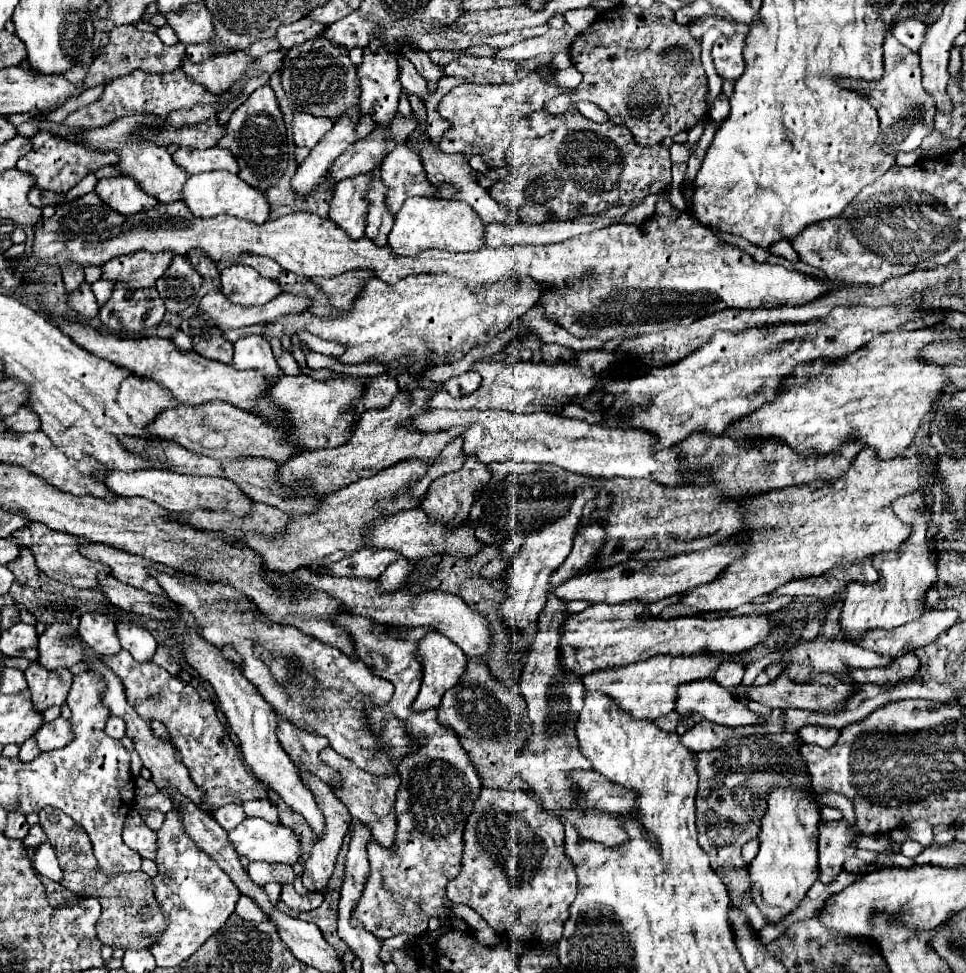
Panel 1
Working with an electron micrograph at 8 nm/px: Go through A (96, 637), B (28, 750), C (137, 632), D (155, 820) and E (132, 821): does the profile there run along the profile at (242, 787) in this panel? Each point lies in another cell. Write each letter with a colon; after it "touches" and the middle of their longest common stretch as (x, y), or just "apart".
A: touches (111, 655)
B: apart
C: touches (135, 658)
D: apart
E: apart

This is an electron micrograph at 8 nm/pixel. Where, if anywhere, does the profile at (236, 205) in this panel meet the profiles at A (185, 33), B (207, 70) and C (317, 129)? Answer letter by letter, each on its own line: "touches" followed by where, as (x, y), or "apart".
A: apart
B: apart
C: apart

